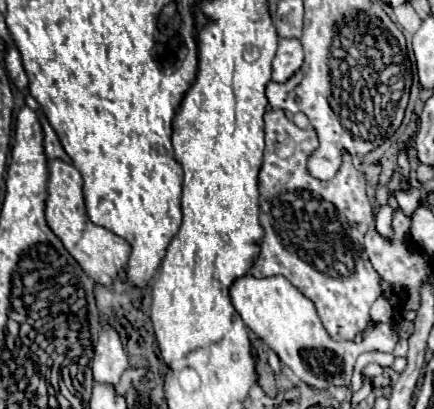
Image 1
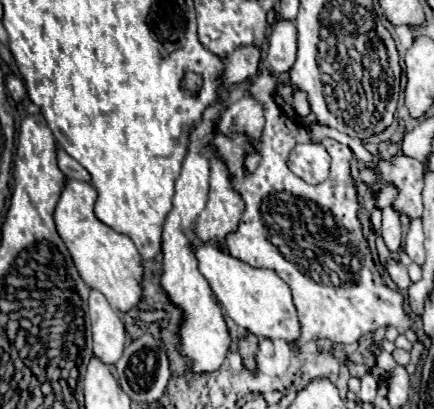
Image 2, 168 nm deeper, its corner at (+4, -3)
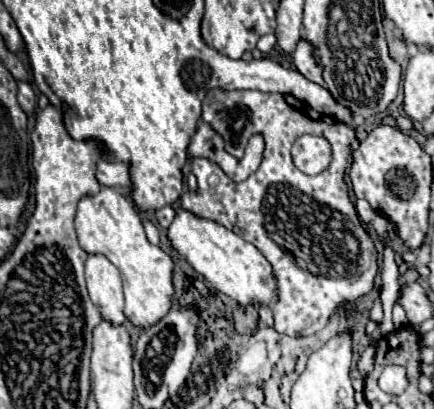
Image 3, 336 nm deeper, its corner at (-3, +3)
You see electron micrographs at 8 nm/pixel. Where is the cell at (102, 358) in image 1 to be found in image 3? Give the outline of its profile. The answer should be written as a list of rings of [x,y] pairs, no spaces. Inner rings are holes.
[[[89,255],[85,261],[85,281],[93,303],[101,307],[101,317],[107,317],[113,325],[125,323],[119,269],[105,255]]]

